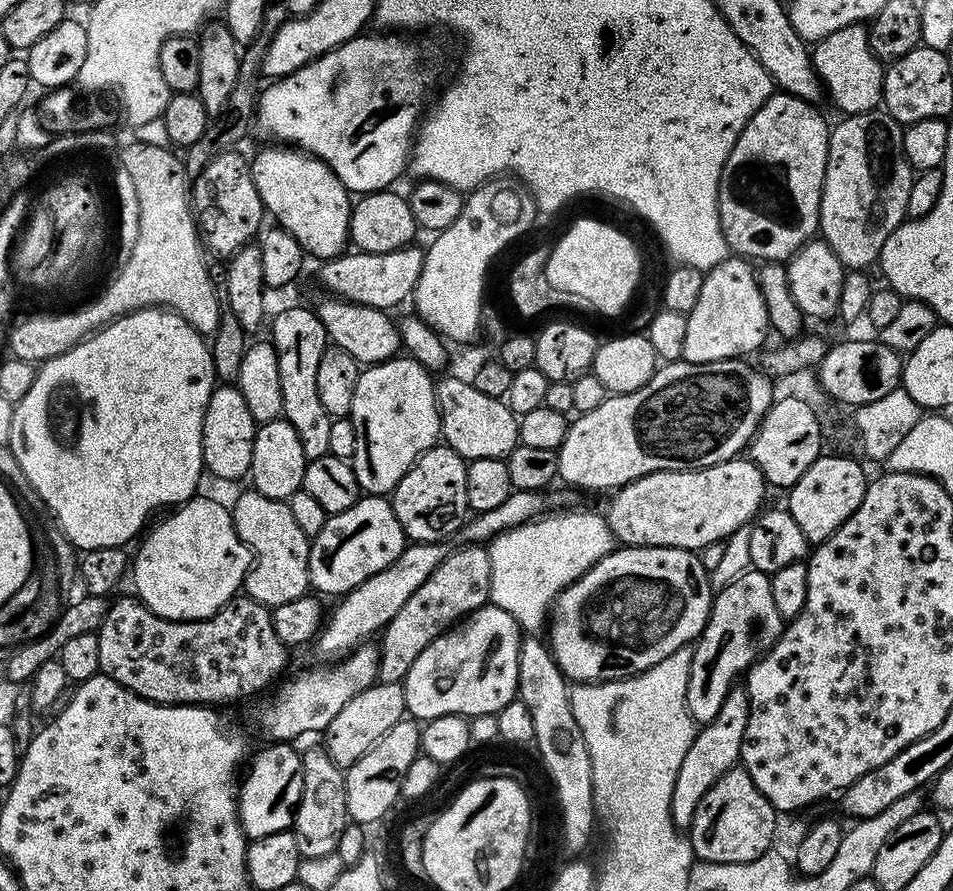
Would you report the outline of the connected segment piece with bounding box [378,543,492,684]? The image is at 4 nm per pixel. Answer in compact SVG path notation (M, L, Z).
M465 543L464 548L453 547L441 564L436 567L434 574L410 594L410 599L392 621L382 630L378 640L380 653L379 679L386 684L398 684L405 678L414 666L414 658L434 642L453 624L469 616L474 610L483 608L489 603L490 590L490 554L487 547L480 544Z

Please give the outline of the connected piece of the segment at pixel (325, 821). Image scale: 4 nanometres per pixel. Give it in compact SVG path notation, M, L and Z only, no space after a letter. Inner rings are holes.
M316 746L316 748L303 749L300 772L302 773L302 794L300 795L300 803L296 806L294 817L294 831L298 850L301 857L322 858L322 854L330 854L336 850L342 830L350 823L348 807L346 806L345 769L339 768L330 758L328 751L322 746Z

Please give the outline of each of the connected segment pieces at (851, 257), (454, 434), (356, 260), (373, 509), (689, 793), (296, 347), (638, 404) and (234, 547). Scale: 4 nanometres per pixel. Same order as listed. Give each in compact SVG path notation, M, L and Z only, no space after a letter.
M877 110L863 112L857 116L845 115L840 125L831 129L828 137L828 161L824 175L824 189L820 199L819 235L834 250L837 258L848 270L868 270L880 259L886 238L903 224L908 211L906 202L910 199L910 186L914 169L904 153L904 128L889 112Z
M449 374L435 381L436 409L440 412L440 431L443 443L454 449L465 461L478 458L506 458L520 439L518 417L501 398L482 394L473 384L460 382Z
M416 246L399 248L386 254L348 250L319 265L320 280L328 287L327 291L331 295L348 300L351 304L392 310L395 304L411 297L422 274L423 265L424 252L416 249Z
M361 495L350 510L331 513L318 535L311 537L308 583L313 589L317 588L317 593L329 592L332 598L339 598L366 582L366 578L378 574L378 570L386 570L405 546L406 537L392 509L391 499Z
M733 686L726 694L726 702L722 702L722 710L714 714L710 723L703 725L696 733L696 740L686 750L686 758L682 758L682 766L678 766L678 778L674 782L672 795L672 820L677 828L688 830L692 827L692 819L696 808L702 802L706 790L740 764L742 738L746 734L746 722L750 718L750 702L748 689L744 686Z
M311 307L284 308L272 320L270 342L278 354L283 419L294 426L294 434L298 434L302 454L308 461L327 456L330 450L330 426L334 418L326 406L322 406L322 398L318 398L318 362L322 362L322 354L330 346L326 330Z
M744 358L705 364L668 362L657 367L646 386L637 392L609 395L602 406L579 413L576 420L569 423L566 438L558 449L559 479L576 488L608 494L651 472L689 472L737 459L743 453L740 451L751 445L752 437L774 399L773 381L759 367L751 368L748 362Z
M203 494L184 501L168 514L148 537L145 535L139 541L136 556L134 552L130 576L136 579L135 595L151 612L167 620L205 620L243 589L244 578L254 563L252 551L236 533L231 511L216 500L207 500Z

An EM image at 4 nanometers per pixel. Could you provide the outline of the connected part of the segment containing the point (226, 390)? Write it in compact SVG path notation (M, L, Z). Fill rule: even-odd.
M231 383L222 384L213 387L202 422L204 467L207 475L217 476L220 480L240 480L243 476L245 479L252 471L254 438L258 425L254 414L250 414L246 398L242 398L239 388Z

